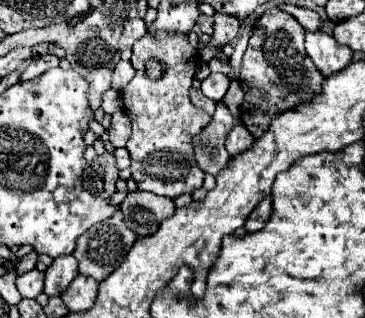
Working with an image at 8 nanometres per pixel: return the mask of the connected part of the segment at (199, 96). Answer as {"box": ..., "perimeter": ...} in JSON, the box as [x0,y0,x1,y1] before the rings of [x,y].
{"box":[191,79,215,115],"perimeter":[[[193,79],[193,85],[191,85],[191,101],[193,101],[199,109],[203,109],[203,111],[207,111],[209,115],[213,115],[213,111],[215,111],[215,101],[209,99],[209,97],[205,97],[205,95],[201,93],[201,89],[199,89],[199,79]]]}

